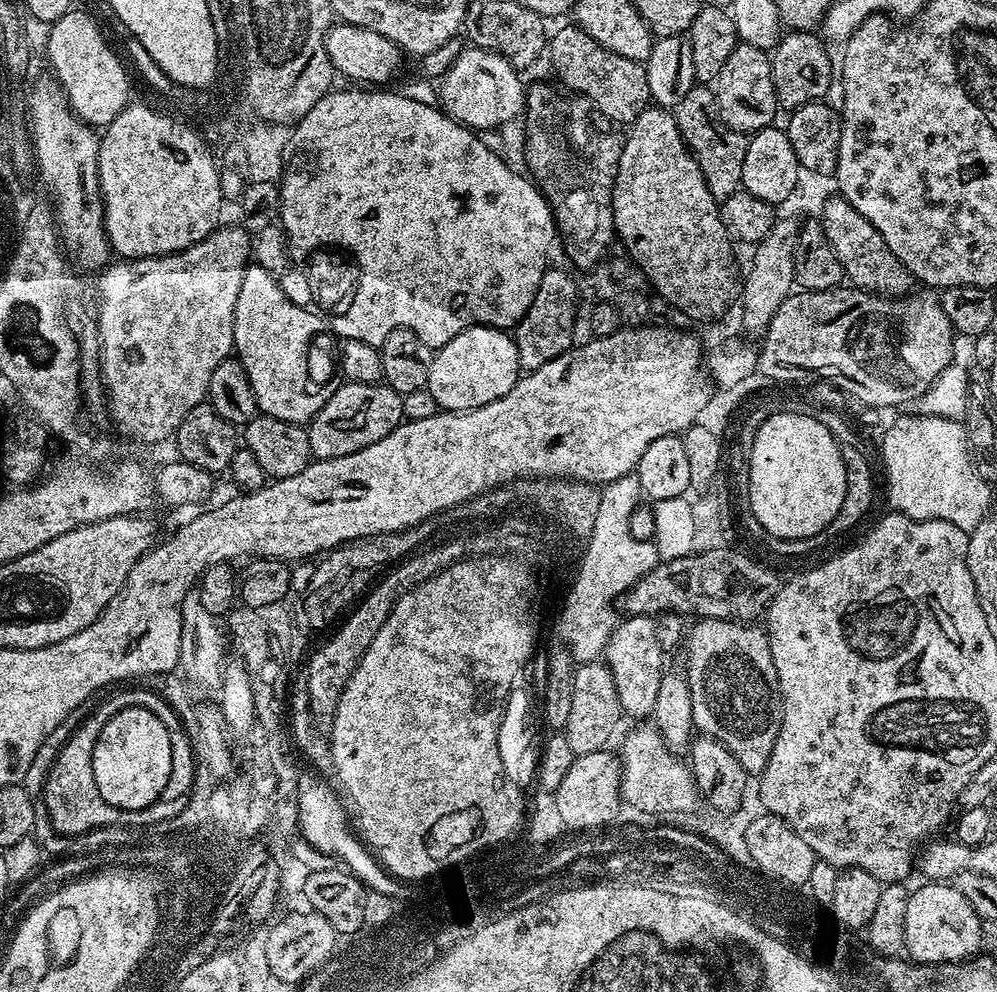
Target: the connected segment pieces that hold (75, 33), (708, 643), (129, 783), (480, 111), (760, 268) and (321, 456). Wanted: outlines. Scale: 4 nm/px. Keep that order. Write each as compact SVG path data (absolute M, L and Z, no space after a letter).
M68 11L47 29L50 72L68 105L84 123L106 126L130 103L128 76L108 45L109 37L100 33L101 25L88 12L76 11Z
M700 618L686 632L688 677L693 722L703 735L713 736L742 762L749 774L763 773L782 726L784 699L767 635L748 622Z
M123 708L102 730L96 734L96 745L92 751L92 769L94 782L98 782L98 794L110 806L121 808L123 812L141 812L150 807L156 799L161 799L166 790L167 778L172 769L172 755L170 754L170 734L154 714L145 708Z
M468 46L439 81L439 107L465 128L499 130L504 122L521 115L526 107L526 84L506 58L484 48Z
M779 217L770 234L755 247L754 264L742 282L741 304L744 306L743 331L762 334L768 328L778 307L791 295L795 285L801 225L792 218Z
M341 383L307 425L310 450L318 460L329 460L374 446L404 420L402 396L387 384Z

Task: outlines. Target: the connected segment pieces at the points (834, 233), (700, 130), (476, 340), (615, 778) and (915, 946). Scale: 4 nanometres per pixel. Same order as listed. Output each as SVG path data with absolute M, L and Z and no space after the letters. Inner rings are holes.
M835 194L825 202L818 213L818 219L824 225L824 233L834 250L838 254L838 262L842 262L842 270L849 285L855 286L864 292L875 292L878 296L899 298L907 296L913 291L914 277L906 270L906 266L886 246L886 238L850 206L844 197Z
M697 86L678 102L674 110L678 130L682 138L692 149L692 157L698 162L706 182L710 186L710 194L714 194L717 202L730 198L730 194L741 191L742 162L746 159L748 136L743 132L735 132L720 117L720 107L716 101L716 93L711 87Z
M473 326L457 334L433 355L428 389L445 412L468 412L506 394L522 375L516 341L507 331Z
M611 751L595 752L578 756L570 766L566 778L562 778L562 786L555 793L558 811L562 814L565 829L571 828L601 828L606 825L609 817L617 817L622 808L620 795L621 763ZM583 810L586 814L577 814Z
M924 882L906 902L906 942L904 952L918 964L942 964L967 960L981 947L980 915L948 882Z

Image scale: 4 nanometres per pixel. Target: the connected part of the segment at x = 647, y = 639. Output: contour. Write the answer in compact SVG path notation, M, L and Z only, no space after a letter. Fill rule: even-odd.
M628 616L621 619L609 636L603 657L614 674L621 709L634 718L651 717L661 676L666 668L665 655L658 646L655 621L649 616Z

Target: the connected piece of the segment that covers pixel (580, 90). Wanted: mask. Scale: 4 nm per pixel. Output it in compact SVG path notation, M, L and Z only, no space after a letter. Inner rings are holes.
M579 26L571 27L560 28L553 36L551 33L546 48L547 59L552 59L550 67L555 79L569 93L587 101L597 113L600 111L606 119L617 120L623 126L631 125L650 104L644 64L622 58L622 54L614 54L614 50L606 50L606 46L590 38L590 34L583 32Z

